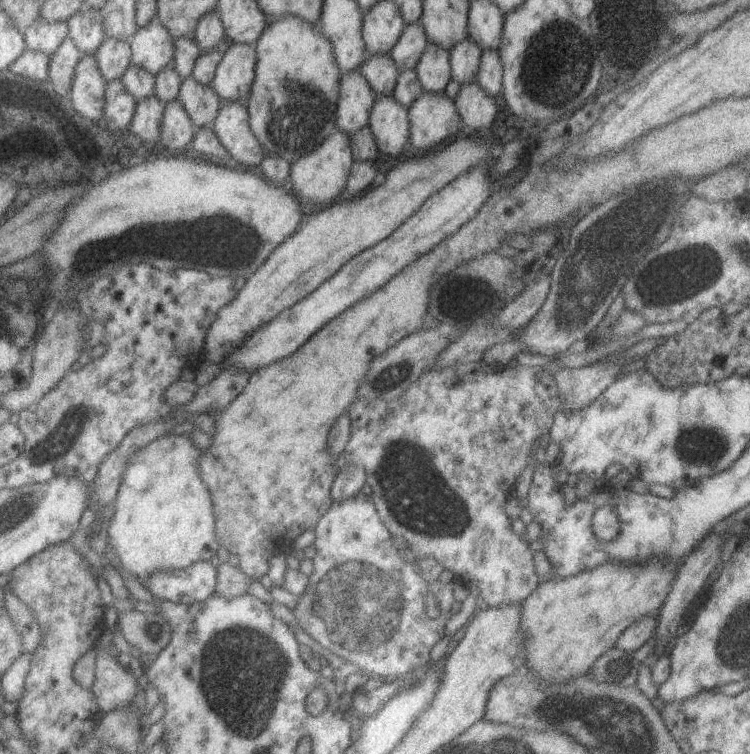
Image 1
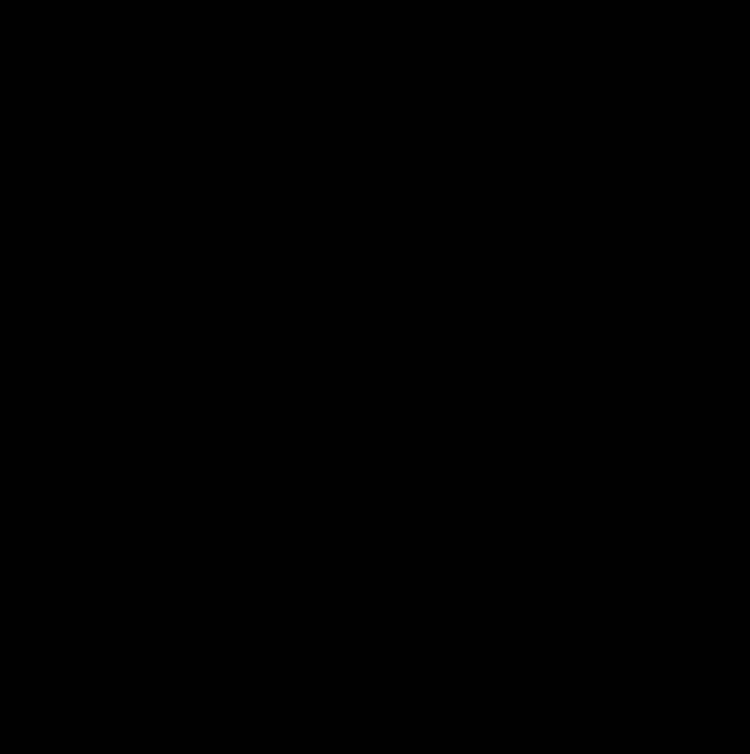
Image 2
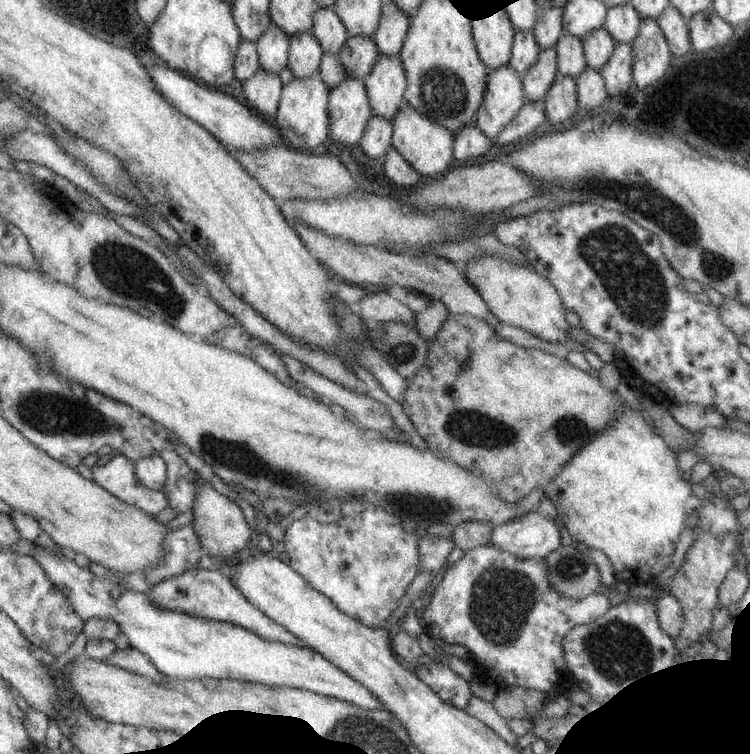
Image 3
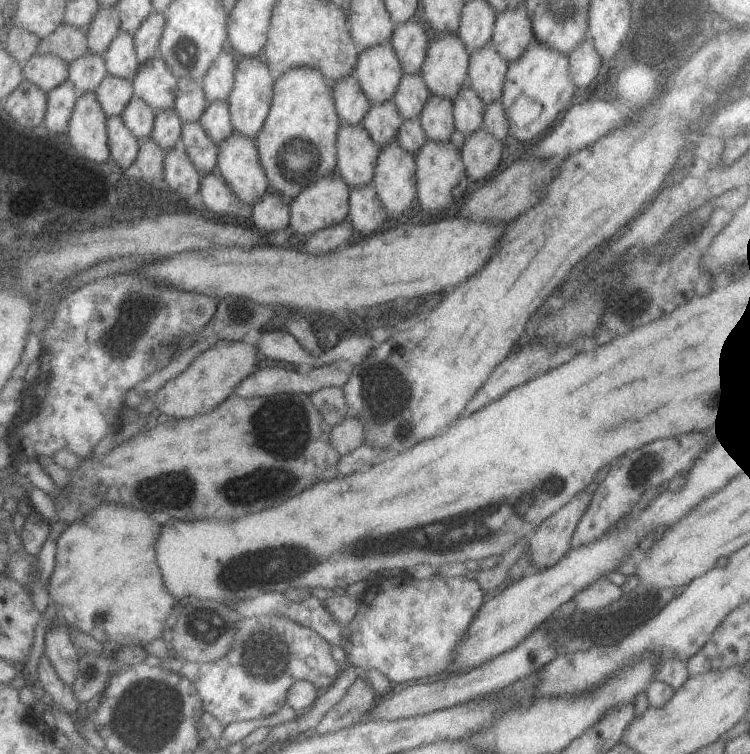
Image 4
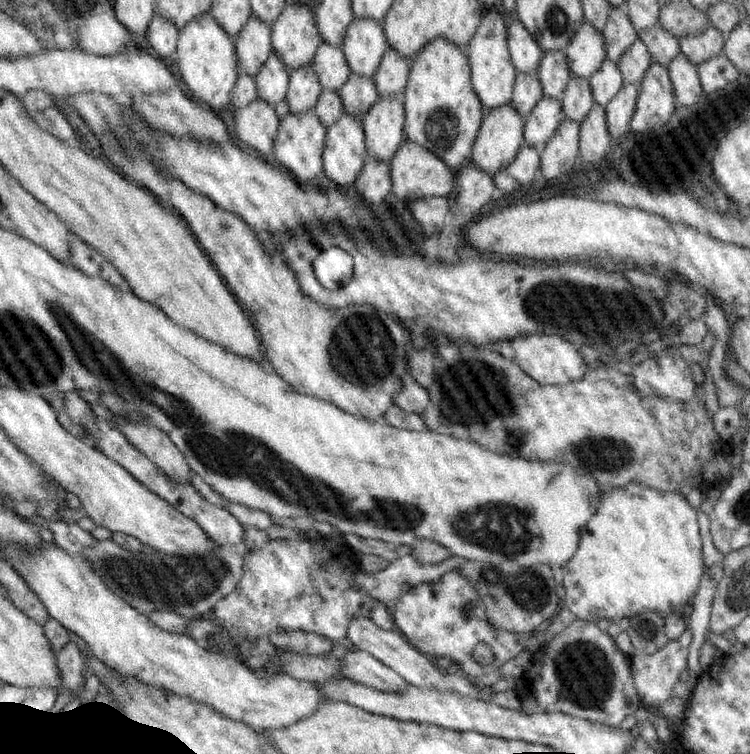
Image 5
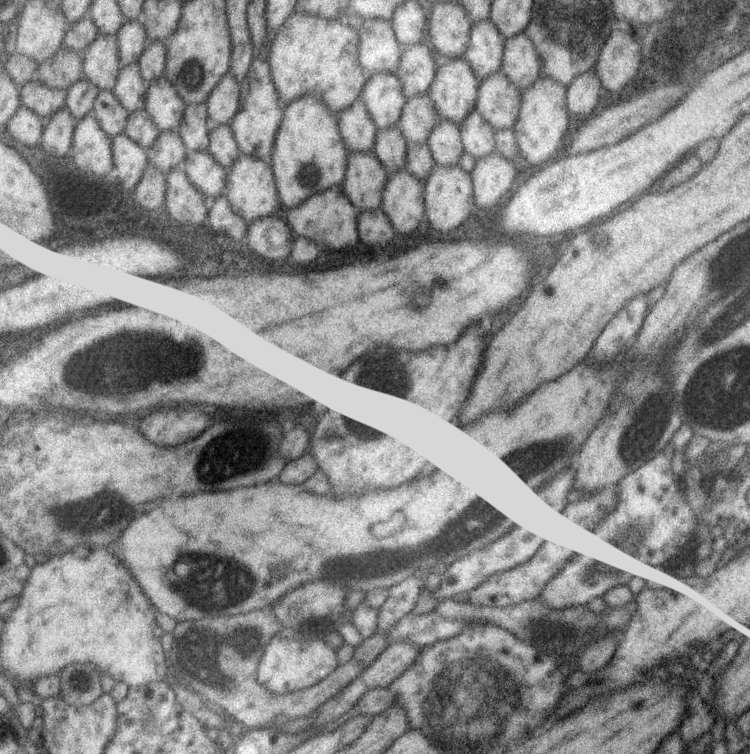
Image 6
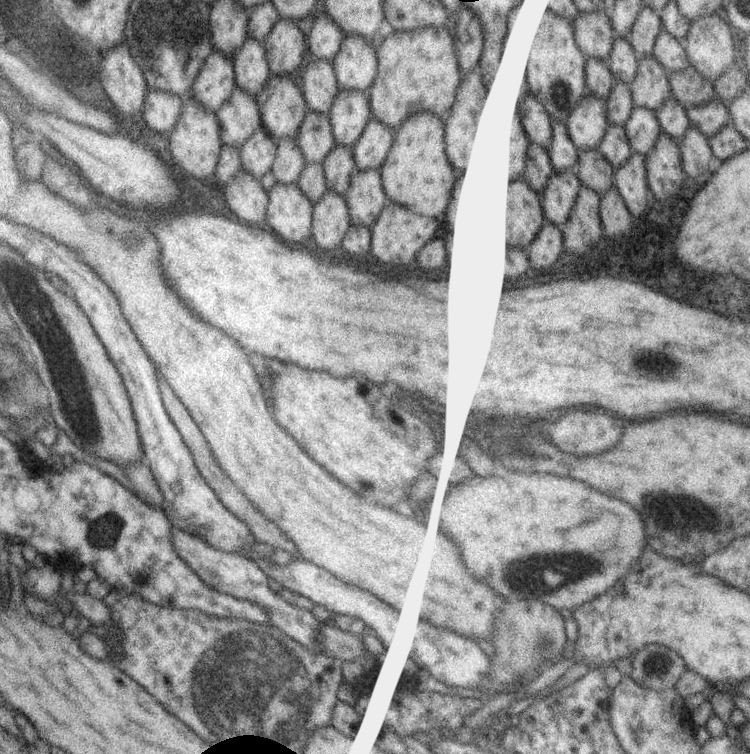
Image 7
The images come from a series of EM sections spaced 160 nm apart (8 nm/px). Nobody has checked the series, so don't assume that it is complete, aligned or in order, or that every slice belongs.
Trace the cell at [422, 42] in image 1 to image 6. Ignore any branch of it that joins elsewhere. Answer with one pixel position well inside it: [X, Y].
[418, 118]

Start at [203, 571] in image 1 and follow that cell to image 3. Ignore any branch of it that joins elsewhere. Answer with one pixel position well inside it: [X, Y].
[532, 537]

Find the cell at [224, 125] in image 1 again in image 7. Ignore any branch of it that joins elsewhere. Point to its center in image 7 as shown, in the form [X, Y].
[519, 214]

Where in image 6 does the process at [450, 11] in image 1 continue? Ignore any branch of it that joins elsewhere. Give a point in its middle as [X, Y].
[454, 89]

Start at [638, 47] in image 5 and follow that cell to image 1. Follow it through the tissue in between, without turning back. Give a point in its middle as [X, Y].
[113, 56]

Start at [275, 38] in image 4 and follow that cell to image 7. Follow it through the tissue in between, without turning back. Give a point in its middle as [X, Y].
[417, 71]

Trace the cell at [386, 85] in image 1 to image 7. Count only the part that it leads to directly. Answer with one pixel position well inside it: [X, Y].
[339, 165]

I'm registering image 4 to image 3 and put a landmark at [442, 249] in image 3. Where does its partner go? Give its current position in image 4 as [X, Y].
[304, 301]

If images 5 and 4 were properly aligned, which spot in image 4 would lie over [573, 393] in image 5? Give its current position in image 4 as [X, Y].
[165, 436]

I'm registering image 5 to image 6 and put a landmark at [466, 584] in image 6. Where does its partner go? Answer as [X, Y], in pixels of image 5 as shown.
[265, 528]

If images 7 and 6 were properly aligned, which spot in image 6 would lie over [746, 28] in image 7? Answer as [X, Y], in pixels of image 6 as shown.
[4, 25]

